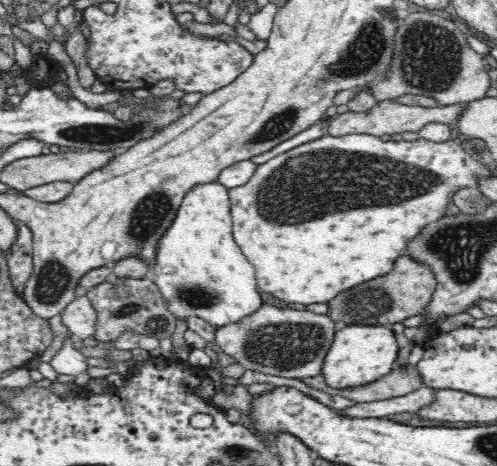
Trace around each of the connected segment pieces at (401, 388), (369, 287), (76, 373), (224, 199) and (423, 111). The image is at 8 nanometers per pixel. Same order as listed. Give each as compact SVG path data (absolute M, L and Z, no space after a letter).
M395 364L384 376L374 382L360 384L360 386L346 386L346 388L332 388L323 378L323 374L300 378L306 385L316 388L330 396L340 396L357 403L374 402L404 396L424 386L423 378L414 365Z
M400 256L394 270L386 276L344 292L344 316L348 316L349 324L393 325L424 312L434 298L436 288L436 275L427 264L424 266L410 256Z
M68 331L61 349L49 363L58 374L70 374L70 376L74 376L74 383L84 387L91 378L86 371L88 364L84 355L76 351L76 342L74 334Z
M216 181L196 185L181 202L165 235L159 240L150 277L158 285L167 309L178 318L197 316L214 329L237 323L262 305L256 290L254 266L240 252L233 237L228 189Z
M384 100L377 102L368 112L344 112L336 115L328 124L327 134L332 136L344 136L346 134L370 134L382 136L382 134L400 134L400 132L418 132L429 122L439 122L449 125L453 120L462 116L467 103L438 105L436 107L424 107L418 105L406 105Z

